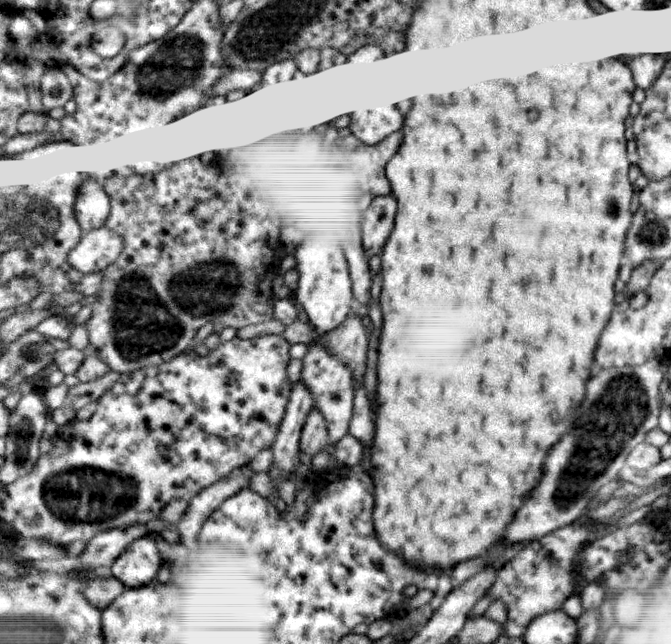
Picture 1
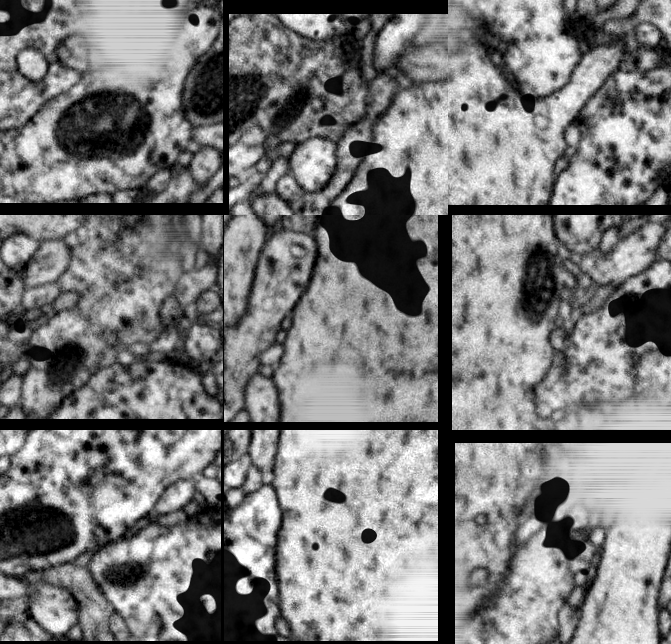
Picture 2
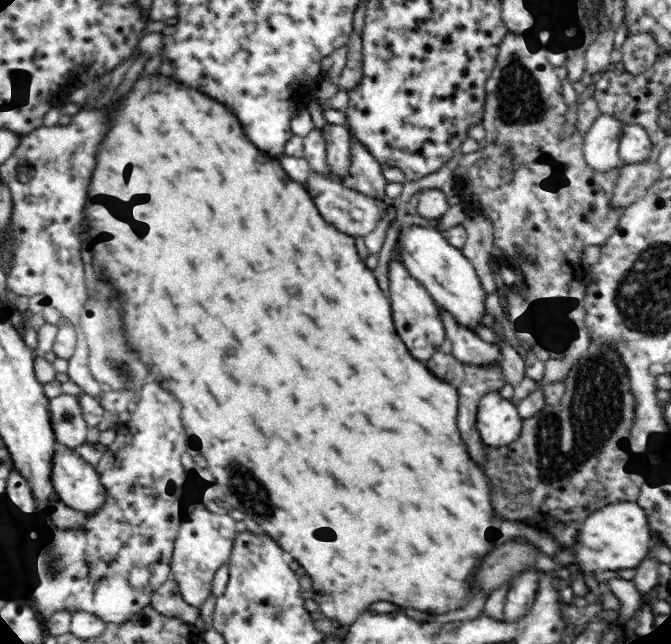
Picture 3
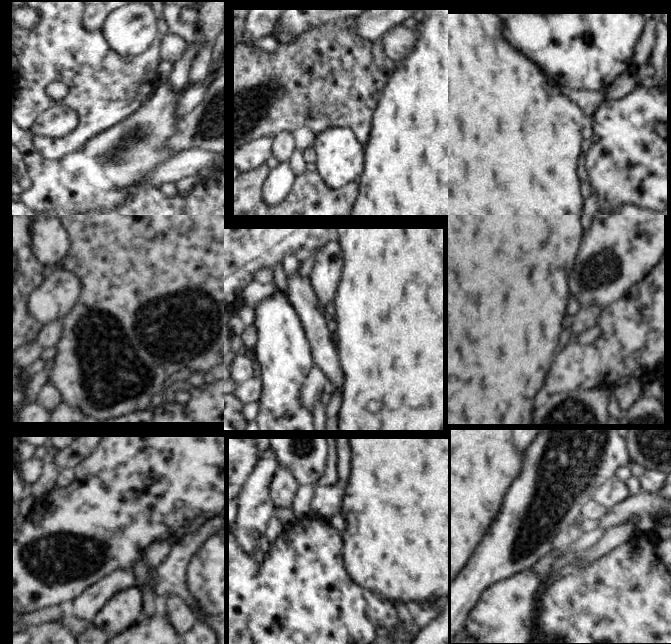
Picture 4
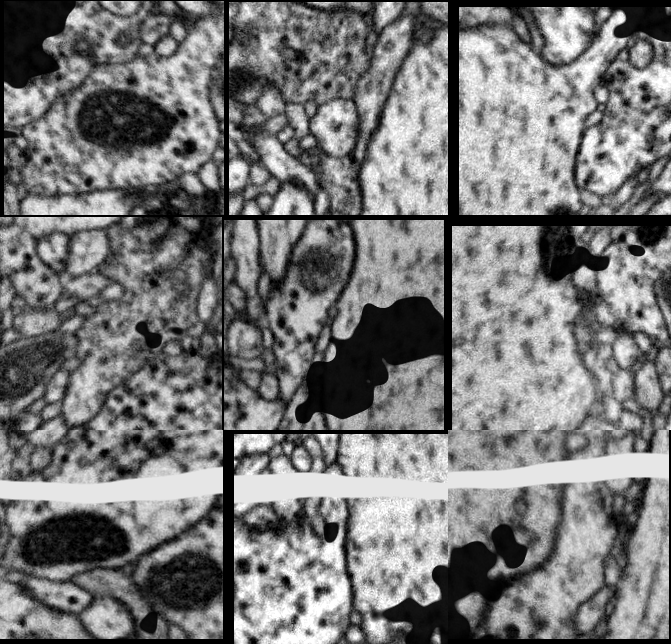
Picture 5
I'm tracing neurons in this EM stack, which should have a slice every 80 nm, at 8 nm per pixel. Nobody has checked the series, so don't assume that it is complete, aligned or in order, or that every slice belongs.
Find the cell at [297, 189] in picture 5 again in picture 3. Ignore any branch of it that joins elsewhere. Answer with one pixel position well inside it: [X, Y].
[450, 281]

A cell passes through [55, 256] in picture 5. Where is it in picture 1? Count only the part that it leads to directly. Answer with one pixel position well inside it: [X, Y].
[94, 206]

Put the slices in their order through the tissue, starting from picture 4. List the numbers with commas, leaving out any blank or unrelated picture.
4, 1, 3, 2, 5

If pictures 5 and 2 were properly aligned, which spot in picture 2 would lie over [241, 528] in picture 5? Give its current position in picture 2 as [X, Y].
[171, 513]

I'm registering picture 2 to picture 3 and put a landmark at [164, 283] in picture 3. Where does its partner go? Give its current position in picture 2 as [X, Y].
[463, 493]

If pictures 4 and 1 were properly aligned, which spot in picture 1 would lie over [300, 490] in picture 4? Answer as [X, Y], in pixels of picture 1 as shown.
[330, 443]

